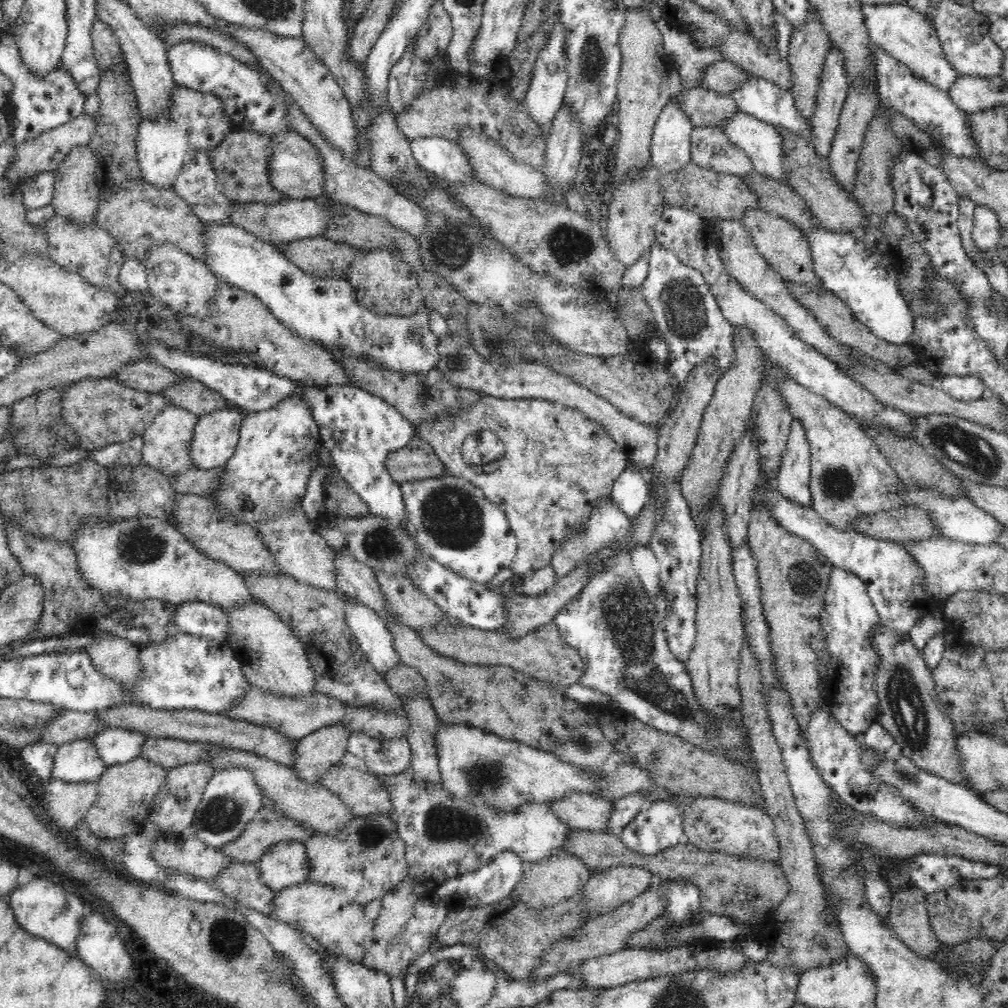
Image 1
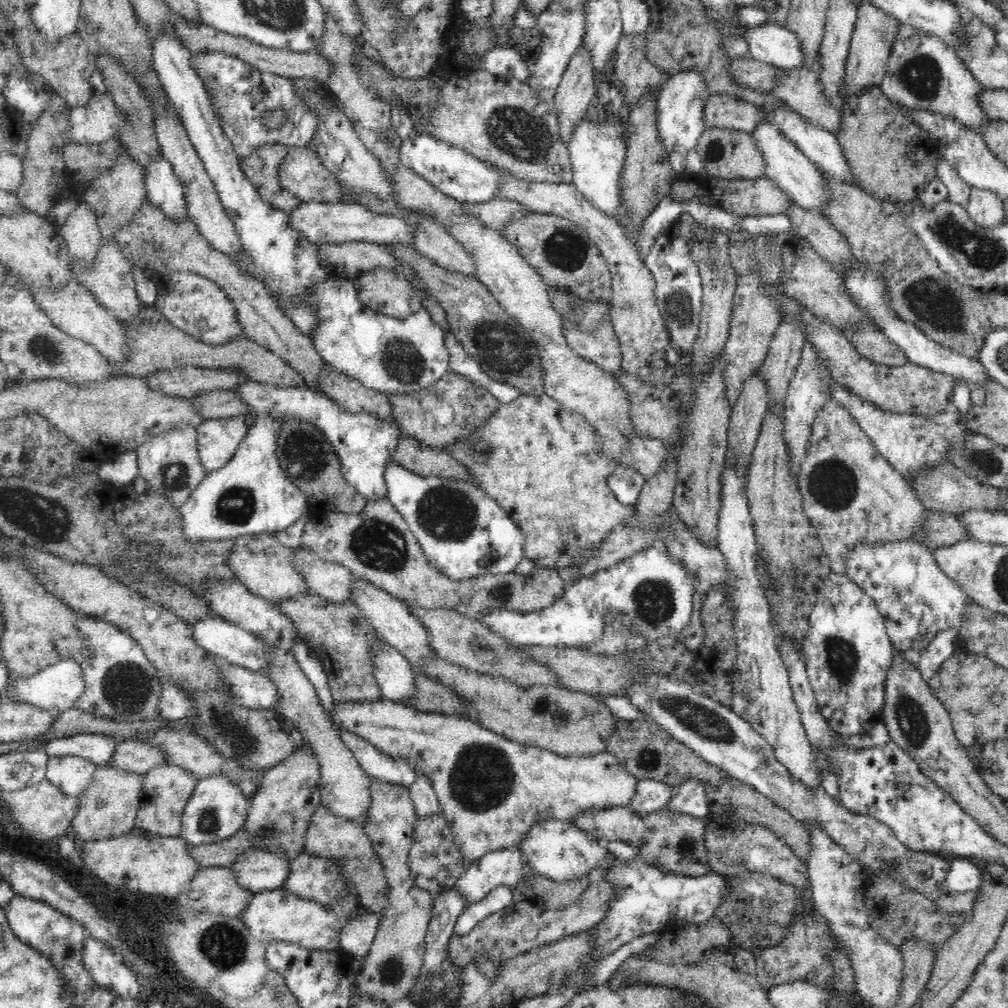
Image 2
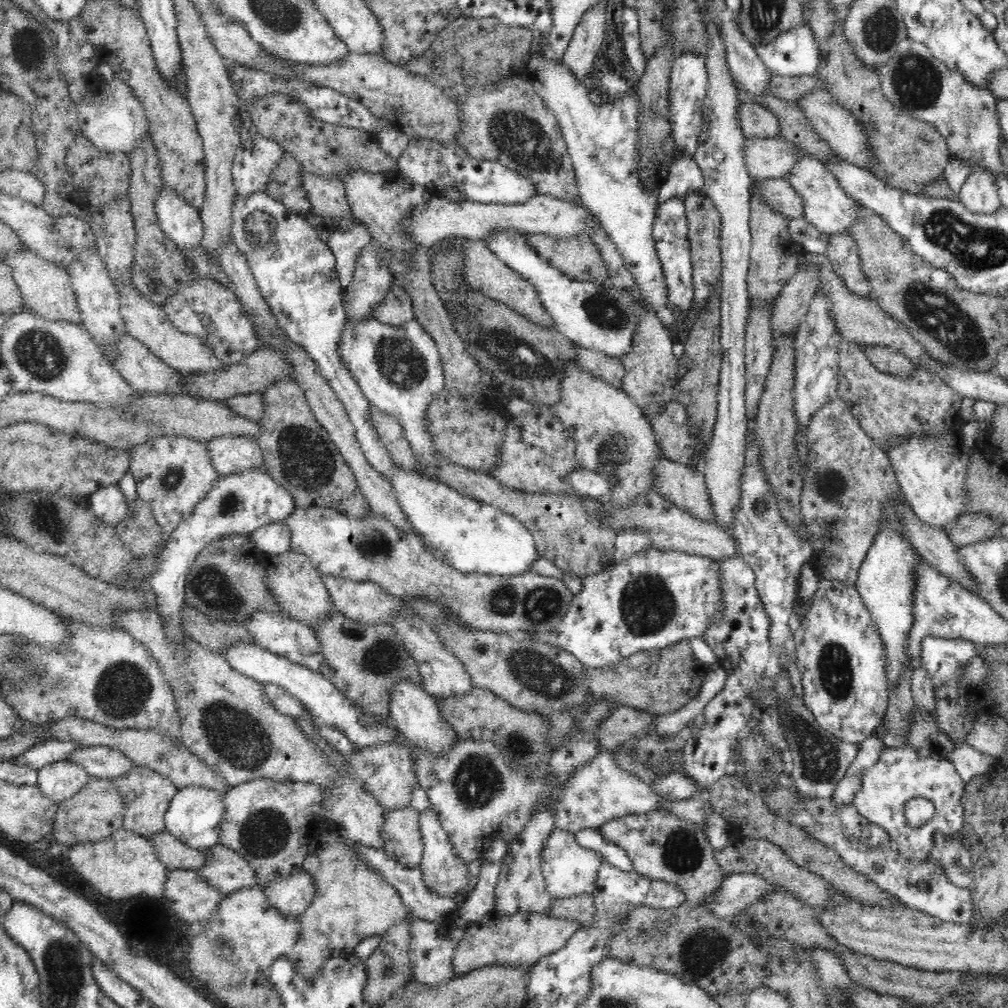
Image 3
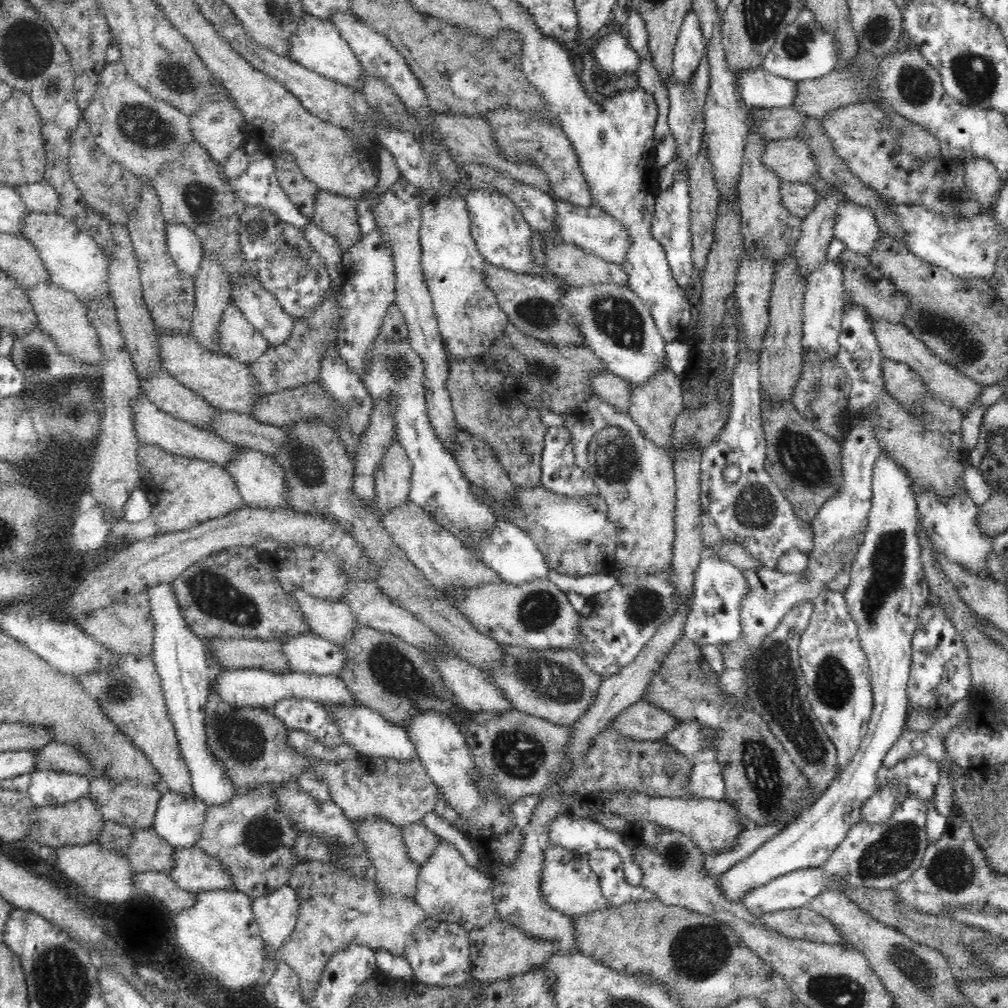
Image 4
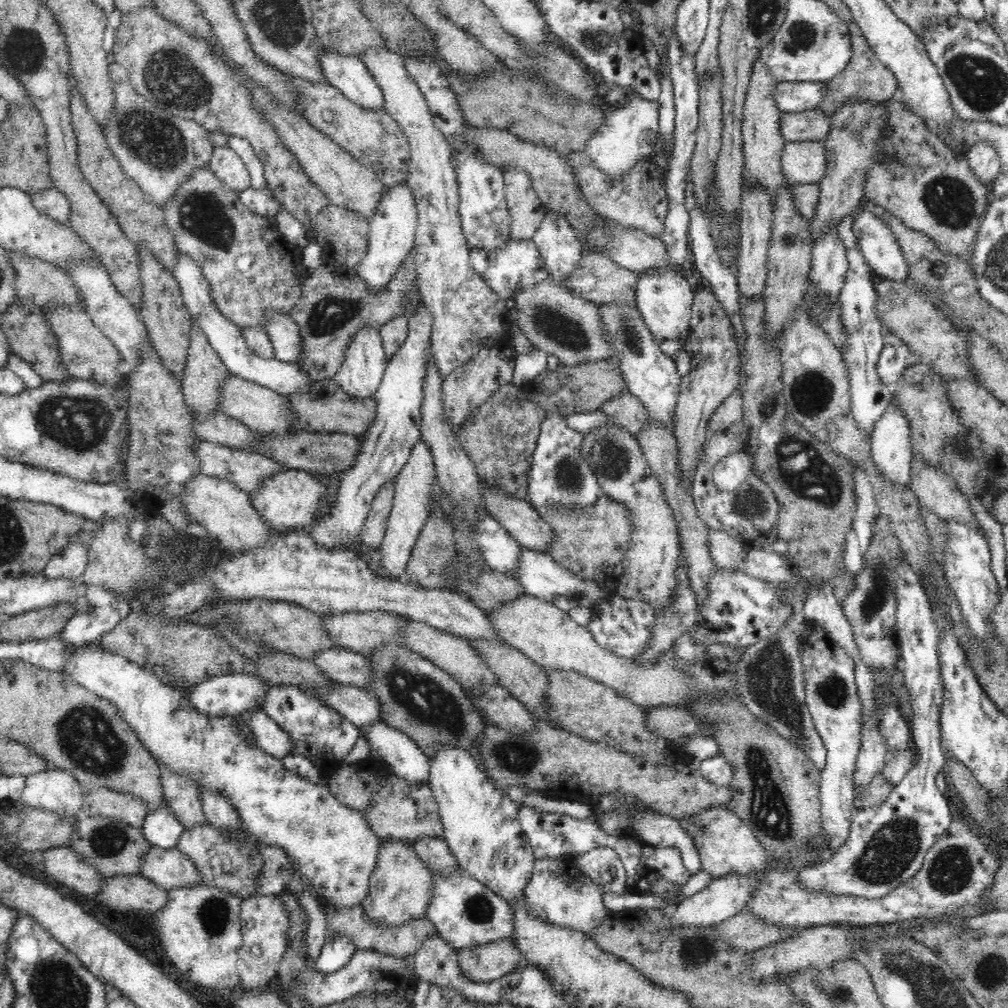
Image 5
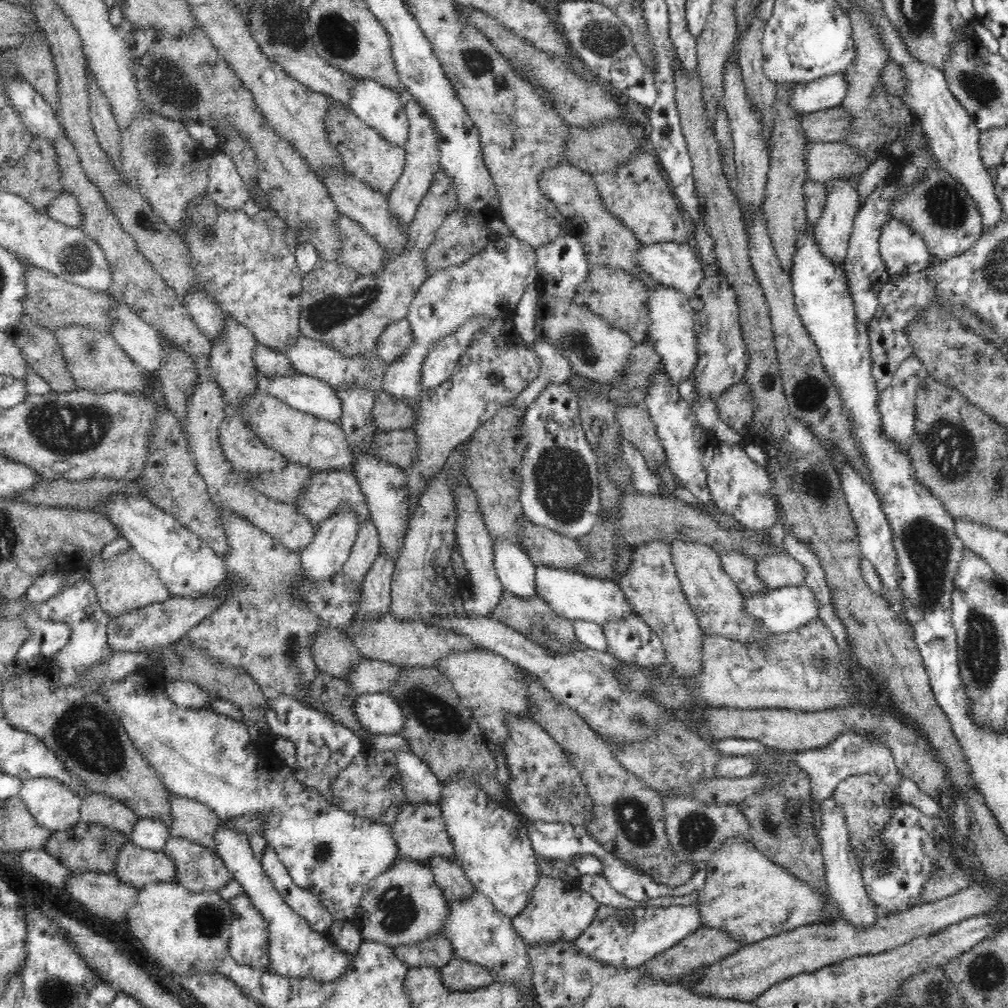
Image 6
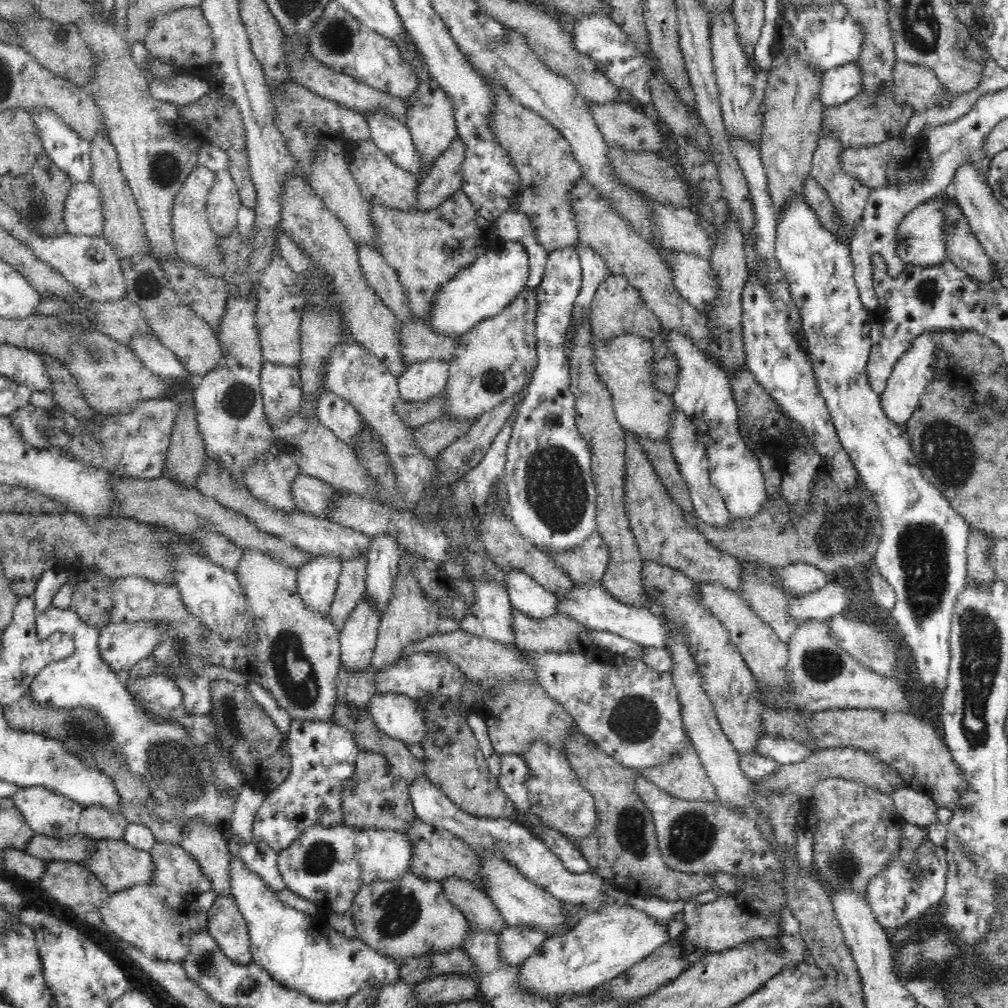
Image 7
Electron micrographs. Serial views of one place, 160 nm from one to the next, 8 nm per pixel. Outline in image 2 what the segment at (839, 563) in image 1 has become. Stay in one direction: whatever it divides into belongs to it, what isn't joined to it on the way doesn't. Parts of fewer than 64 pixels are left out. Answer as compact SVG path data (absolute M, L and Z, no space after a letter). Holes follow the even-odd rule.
M916 540L884 542L876 544L876 546L860 544L848 555L846 574L874 599L883 616L888 636L895 650L902 653L906 650L926 650L938 634L948 628L957 628L959 631L960 626L964 624L964 610L966 610L968 602L972 600L958 583L950 580L946 573L938 567L932 550L926 545L922 545Z

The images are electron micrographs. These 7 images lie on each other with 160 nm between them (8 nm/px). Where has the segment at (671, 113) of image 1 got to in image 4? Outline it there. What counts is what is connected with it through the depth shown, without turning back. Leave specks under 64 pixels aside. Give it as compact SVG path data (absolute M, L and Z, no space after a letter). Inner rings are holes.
M690 9L683 18L673 52L673 75L679 84L688 84L705 53L704 35L696 11Z

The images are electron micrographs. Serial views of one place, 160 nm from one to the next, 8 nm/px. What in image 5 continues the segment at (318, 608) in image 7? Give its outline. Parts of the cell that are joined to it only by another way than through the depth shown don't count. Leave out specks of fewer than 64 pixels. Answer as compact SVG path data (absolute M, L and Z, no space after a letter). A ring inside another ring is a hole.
M420 301L416 312L407 316L409 334L406 342L389 360L374 400L376 411L374 423L360 436L362 444L354 466L342 474L339 491L334 504L325 517L320 517L307 528L308 534L318 546L326 550L347 550L348 544L356 540L367 519L372 501L378 490L393 480L403 469L411 455L413 446L421 437L422 400L424 400L424 378L431 360L431 329L434 318L424 301Z

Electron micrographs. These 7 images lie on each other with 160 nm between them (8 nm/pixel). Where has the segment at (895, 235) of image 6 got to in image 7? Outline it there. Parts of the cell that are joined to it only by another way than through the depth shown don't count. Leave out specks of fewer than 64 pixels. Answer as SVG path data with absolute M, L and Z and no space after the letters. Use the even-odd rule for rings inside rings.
M932 197L906 214L898 226L898 255L904 264L936 266L948 259L946 255L946 219L942 201Z

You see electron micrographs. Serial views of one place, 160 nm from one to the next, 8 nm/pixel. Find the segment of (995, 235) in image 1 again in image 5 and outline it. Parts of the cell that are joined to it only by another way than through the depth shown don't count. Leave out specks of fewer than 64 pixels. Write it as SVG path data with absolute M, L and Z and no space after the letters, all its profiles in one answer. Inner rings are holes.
M978 141L967 152L966 159L972 173L983 185L992 182L1001 173L1001 160L990 141Z

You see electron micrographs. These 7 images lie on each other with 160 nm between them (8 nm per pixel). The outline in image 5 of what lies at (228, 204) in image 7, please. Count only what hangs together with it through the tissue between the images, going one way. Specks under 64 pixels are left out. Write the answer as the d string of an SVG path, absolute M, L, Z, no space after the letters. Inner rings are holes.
M228 146L213 149L209 169L234 192L240 193L251 186L245 162Z

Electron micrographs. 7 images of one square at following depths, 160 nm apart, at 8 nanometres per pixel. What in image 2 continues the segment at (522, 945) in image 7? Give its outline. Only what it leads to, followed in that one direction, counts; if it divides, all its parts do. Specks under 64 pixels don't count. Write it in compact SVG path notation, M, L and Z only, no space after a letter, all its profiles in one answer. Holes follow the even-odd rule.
M551 819L536 824L520 845L523 858L532 872L546 876L554 882L570 882L574 878L586 876L598 868L608 855L604 843L596 841L574 823L564 823Z

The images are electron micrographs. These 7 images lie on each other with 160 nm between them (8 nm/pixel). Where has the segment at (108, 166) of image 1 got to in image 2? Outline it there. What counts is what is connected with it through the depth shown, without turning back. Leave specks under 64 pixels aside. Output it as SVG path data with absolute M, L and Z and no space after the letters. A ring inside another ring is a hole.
M119 139L114 142L117 145L116 160L113 160L112 170L106 172L100 180L96 180L88 190L85 190L84 201L96 215L96 220L101 232L101 240L110 242L114 239L114 234L132 222L136 210L146 202L147 194L144 181L144 170L127 153Z

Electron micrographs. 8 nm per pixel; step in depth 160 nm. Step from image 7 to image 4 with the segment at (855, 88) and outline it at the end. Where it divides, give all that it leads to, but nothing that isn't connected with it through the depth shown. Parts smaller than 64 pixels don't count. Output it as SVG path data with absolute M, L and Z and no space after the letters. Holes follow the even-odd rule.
M762 66L744 70L738 82L741 98L749 108L786 108L794 104L797 82L776 76Z

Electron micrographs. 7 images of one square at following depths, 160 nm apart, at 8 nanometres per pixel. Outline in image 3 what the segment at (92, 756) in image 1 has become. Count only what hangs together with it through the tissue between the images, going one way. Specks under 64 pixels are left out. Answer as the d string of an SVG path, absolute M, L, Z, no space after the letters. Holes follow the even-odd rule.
M59 761L52 765L45 765L38 770L36 785L50 801L60 803L78 794L90 778L82 766Z

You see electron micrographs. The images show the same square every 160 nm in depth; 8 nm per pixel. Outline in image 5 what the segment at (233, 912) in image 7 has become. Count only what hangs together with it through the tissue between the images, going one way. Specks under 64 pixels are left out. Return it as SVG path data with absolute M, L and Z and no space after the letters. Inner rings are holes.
M258 894L243 900L240 918L243 936L237 960L240 986L255 993L267 991L278 977L279 965L288 948L290 930L288 909L284 907L279 894Z

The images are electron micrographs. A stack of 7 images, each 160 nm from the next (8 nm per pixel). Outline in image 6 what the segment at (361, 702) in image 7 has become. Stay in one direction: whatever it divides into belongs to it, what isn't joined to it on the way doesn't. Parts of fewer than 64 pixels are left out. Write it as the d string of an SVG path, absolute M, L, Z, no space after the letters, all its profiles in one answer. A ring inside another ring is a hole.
M324 626L316 632L316 638L312 640L310 646L310 653L320 673L346 682L350 670L363 658L358 647L344 630Z

